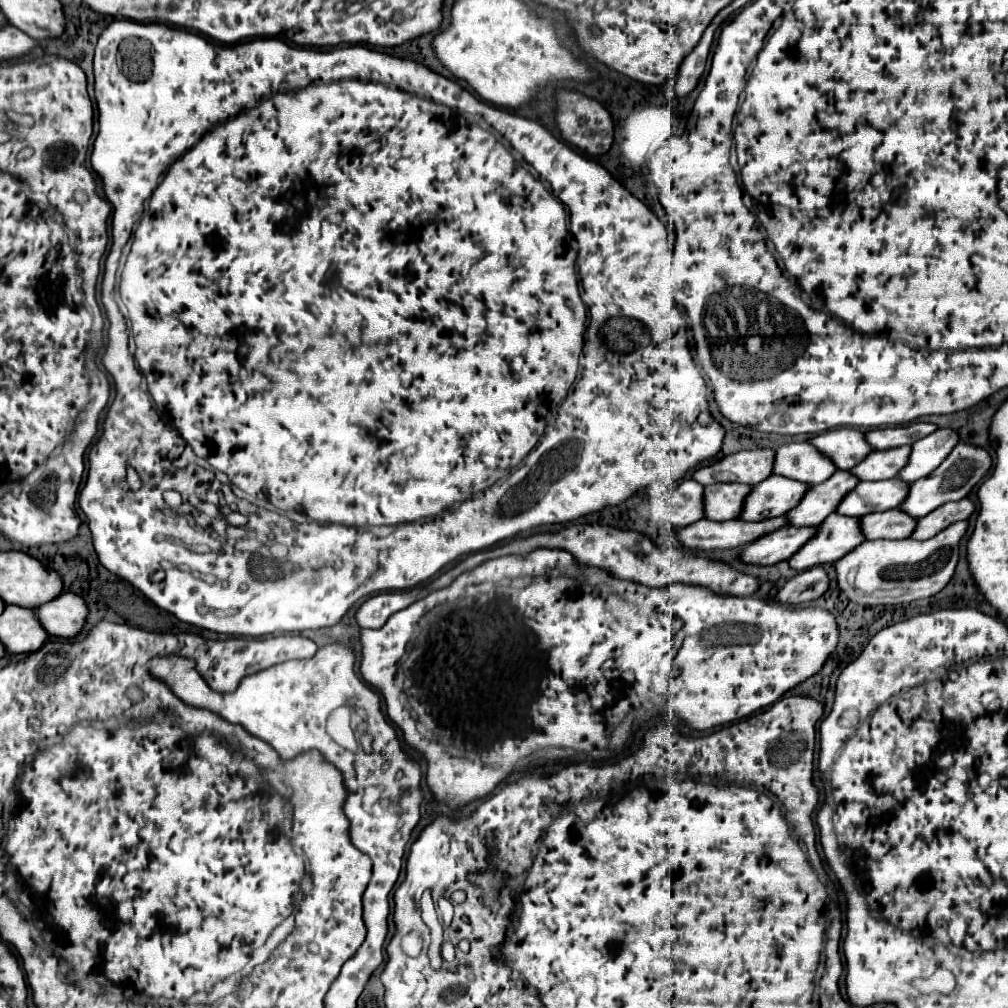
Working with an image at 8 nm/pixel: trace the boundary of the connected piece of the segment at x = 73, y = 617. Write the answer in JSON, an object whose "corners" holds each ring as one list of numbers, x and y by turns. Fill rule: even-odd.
{"corners":[[62,593,56,599,34,607,34,615,50,637,74,637,86,619,84,599,74,593]]}

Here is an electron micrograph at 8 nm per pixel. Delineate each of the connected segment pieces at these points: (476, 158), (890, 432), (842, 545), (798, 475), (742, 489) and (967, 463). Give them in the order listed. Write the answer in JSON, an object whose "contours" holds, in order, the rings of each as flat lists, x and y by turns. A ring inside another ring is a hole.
{"contours":[[[120,19,120,21,112,21,112,23,110,23,110,25,108,25,108,27,106,27,106,29,104,29,104,31,102,31,102,35,100,35,100,39,98,39,98,43,96,43,96,55,94,55,94,77,96,77,96,83,94,83,94,95,96,95,96,105,98,105,98,137,96,137,96,143,94,143,94,151,92,151,92,167,94,167,94,171,96,171,96,173,98,173,98,175,100,175,100,179,102,179,102,185,104,185,104,193,106,193,106,199,108,199,108,201,110,201,110,203,112,203,112,205,114,205,114,215,112,215,112,247,110,247,110,253,108,253,108,257,106,257,106,267,104,267,104,281,102,281,102,303,104,303,104,309,106,309,106,317,108,317,108,321,110,321,110,329,108,329,108,347,106,347,106,353,104,353,104,357,102,357,102,363,104,363,104,367,106,367,106,371,108,371,108,373,110,373,110,375,112,375,112,377,114,377,114,383,116,383,116,398,115,398,115,399,114,399,114,403,112,403,112,405,111,405,111,406,110,406,110,407,109,407,109,410,108,410,108,417,106,417,106,421,104,421,104,433,102,433,102,437,100,437,100,441,98,441,98,443,96,443,96,445,94,445,94,447,92,447,92,451,90,451,90,469,88,469,88,479,86,479,86,487,84,487,84,489,82,489,82,493,80,493,80,507,82,507,82,511,84,511,84,513,86,513,86,517,88,517,88,525,90,525,90,531,92,531,92,539,94,539,94,549,96,549,96,553,98,553,98,559,100,559,100,563,102,563,102,565,104,565,104,567,106,567,106,569,108,569,108,571,112,571,112,573,116,573,116,575,118,575,118,577,122,577,122,579,126,579,126,581,128,581,128,583,132,583,132,585,134,585,134,587,136,587,136,589,140,589,140,591,142,591,142,593,144,593,144,595,146,595,146,597,148,597,148,599,150,599,150,601,152,601,152,603,156,603,156,605,158,605,158,607,160,607,160,609,164,609,164,611,168,611,168,613,172,613,172,615,176,615,176,617,178,617,178,619,180,619,180,621,184,621,184,623,190,623,190,625,196,625,196,627,202,627,202,629,210,629,210,631,216,631,216,633,226,633,226,635,250,635,250,637,260,637,260,635,270,635,270,633,292,633,292,631,304,631,304,629,320,629,320,627,330,627,330,625,336,625,336,623,338,623,338,621,340,621,340,619,342,619,342,617,344,617,344,615,346,615,346,613,348,613,348,609,350,609,350,607,352,607,352,605,354,605,354,603,358,603,358,601,360,601,360,599,364,599,364,597,366,597,366,595,372,595,372,594,376,594,376,593,379,593,379,592,382,592,382,591,404,591,404,590,407,590,407,589,412,589,412,587,416,587,416,585,418,585,418,583,424,583,424,581,428,581,428,579,430,579,430,577,434,577,434,575,436,575,436,573,438,573,438,571,442,571,442,569,444,569,444,567,446,567,446,565,448,565,448,563,454,563,454,561,456,561,456,559,458,559,458,557,462,557,462,555,468,555,468,553,476,553,476,551,482,551,482,549,488,549,488,547,492,547,492,545,496,545,496,543,500,543,500,541,506,541,506,539,514,539,514,537,518,537,518,535,522,535,522,533,528,533,528,531,532,531,532,529,534,529,534,527,540,527,540,525,548,525,548,523,550,523,550,525,552,525,552,523,568,523,568,521,574,521,574,519,578,519,578,517,582,517,582,515,588,515,588,513,594,513,594,511,600,511,600,509,604,509,604,507,608,507,608,505,618,505,618,503,620,503,620,501,624,501,624,499,628,499,628,497,630,497,630,495,632,495,632,493,634,493,634,491,638,491,638,489,640,489,640,487,648,487,648,485,652,485,652,484,653,484,653,483,659,483,659,485,676,485,676,483,678,483,678,481,680,481,680,479,682,479,682,477,684,477,684,473,686,473,686,471,688,471,688,469,692,469,692,467,696,467,696,465,698,465,698,463,700,463,700,461,704,461,704,459,710,459,710,457,714,457,714,455,716,455,716,453,718,453,718,451,720,451,720,447,722,447,722,439,724,439,724,429,722,429,722,427,720,427,720,425,718,425,718,423,716,423,716,421,712,421,712,423,708,423,708,425,702,425,702,423,698,423,698,415,700,415,700,413,702,413,702,411,706,411,706,409,708,409,708,401,706,401,706,383,704,383,704,377,702,377,702,373,700,373,700,369,698,369,698,367,696,367,696,363,694,363,694,359,692,359,692,355,690,355,690,349,688,349,688,337,686,337,686,321,684,321,684,317,682,317,682,313,680,313,680,311,678,311,678,309,676,309,676,307,674,307,674,309,670,309,670,305,676,305,676,303,674,303,674,297,672,297,672,293,674,293,674,291,672,291,672,289,660,289,660,287,658,287,658,285,660,285,660,269,662,269,662,263,664,263,664,259,666,259,666,255,668,255,668,253,670,253,670,239,668,239,668,231,666,231,666,227,664,227,664,223,662,223,662,221,660,221,660,219,658,219,658,217,656,217,656,215,654,215,654,213,652,213,652,211,650,211,650,209,648,209,648,207,646,207,646,205,644,205,644,203,642,203,642,201,638,201,638,199,636,199,636,197,634,197,634,195,632,195,632,193,630,193,630,191,628,191,628,189,624,189,624,187,622,187,622,185,620,185,620,183,618,183,618,181,616,181,616,179,614,179,614,177,612,177,612,175,610,175,610,173,608,173,608,171,606,171,606,169,604,169,604,167,603,167,603,166,602,166,602,165,600,165,600,163,598,163,598,161,597,161,597,160,595,160,595,159,590,159,590,158,589,158,589,157,587,157,587,156,584,156,584,155,582,155,582,154,581,154,581,153,579,153,579,152,578,152,578,151,576,151,576,150,574,150,574,149,570,149,570,147,568,147,568,145,567,145,567,144,566,144,566,143,564,143,564,142,562,142,562,141,558,141,558,139,556,139,556,137,554,137,554,135,552,135,552,133,550,133,550,131,548,131,548,129,546,129,546,127,542,127,542,124,540,124,540,123,539,123,539,122,537,122,537,121,535,121,535,120,532,120,532,119,524,119,524,117,522,117,522,116,520,116,520,115,519,115,519,114,517,114,517,115,514,115,514,113,508,113,508,111,506,111,506,109,496,109,496,107,490,107,490,105,491,105,491,104,489,104,489,103,486,103,486,102,484,102,484,103,483,103,483,102,482,102,482,100,481,100,481,101,480,101,480,100,479,100,479,99,478,99,478,98,477,98,477,97,476,97,476,96,475,96,475,95,474,95,474,94,472,94,472,93,468,93,468,91,466,91,466,89,462,89,462,87,460,87,460,85,458,85,458,83,456,83,456,81,448,81,448,79,444,79,444,77,442,77,442,75,436,75,436,73,432,73,432,71,430,71,430,69,428,69,428,67,424,67,424,65,418,65,418,63,414,63,414,61,408,61,408,59,398,59,398,57,394,57,394,56,391,56,391,55,388,55,388,54,386,54,386,53,381,53,381,52,378,52,378,51,376,51,376,50,374,50,374,49,372,49,372,48,369,48,369,47,366,47,366,46,363,46,363,45,350,45,350,46,347,46,347,47,334,47,334,49,306,49,306,47,292,47,292,45,288,45,288,43,284,43,284,41,280,41,280,39,254,39,254,41,248,41,248,43,238,43,238,45,218,45,218,43,214,43,214,41,210,41,210,39,206,39,206,37,202,37,202,35,198,35,198,33,192,33,192,31,184,31,184,29,174,29,174,27,168,27,168,25,160,25,160,23,154,23,154,25,152,25,152,23,136,23,136,21,126,21,126,19],[462,113,470,113,470,114,471,114,471,113,476,113,476,115,482,115,482,117,484,117,484,119,486,119,486,123,490,123,490,125,492,125,492,127,494,127,494,129,496,129,496,131,500,131,500,133,502,133,502,135,504,135,504,137,506,137,506,139,508,139,508,141,510,141,510,143,512,143,512,147,514,147,514,149,516,149,516,151,518,151,518,153,520,153,520,155,522,155,522,157,524,157,524,161,526,161,526,163,530,163,530,165,532,165,532,167,534,167,534,169,536,169,536,171,538,171,538,173,540,173,540,179,544,179,544,181,548,181,548,183,550,183,550,187,552,187,552,193,554,193,554,195,556,195,556,197,558,197,558,199,560,199,560,201,561,201,561,202,562,202,562,203,563,203,563,204,564,204,564,205,565,205,565,206,566,206,566,207,568,207,568,209,570,209,570,213,572,213,572,216,569,216,569,218,568,218,568,220,569,220,569,224,570,224,570,227,569,227,569,231,568,231,568,253,566,253,566,213,564,213,564,205,562,205,562,203,560,203,560,201,558,201,558,199,556,199,556,197,554,197,554,195,552,195,552,193,550,193,550,191,548,191,548,189,546,189,546,187,544,187,544,185,542,185,542,181,540,181,540,179,536,179,536,177,534,177,534,175,532,175,532,173,530,173,530,171,526,171,526,169,524,169,524,167,522,167,522,163,520,163,520,161,516,161,516,159,514,159,514,157,512,157,512,153,510,153,510,151,508,151,508,149,506,149,506,147,504,147,504,145,502,145,502,143,500,143,500,141,496,141,496,137,494,137,494,135,492,135,492,133,490,133,490,131,486,131,486,129,482,129,482,127,478,127,478,125,474,125,474,123,470,123,470,121,468,121,468,119,466,119,466,117,464,117,464,115,462,115],[570,233,571,233,571,235,572,235,572,238,573,238,573,239,575,239,575,240,576,240,576,241,577,241,577,243,578,243,578,250,577,250,577,253,578,253,578,254,577,254,577,260,576,260,576,251,574,251,574,249,570,249],[574,261,576,261,576,265,577,265,577,270,578,270,578,275,579,275,579,278,580,278,580,281,581,281,581,283,582,283,582,287,586,287,586,289,584,289,584,291,586,291,586,299,584,299,584,301,586,301,586,307,588,307,588,313,590,313,590,325,588,325,588,329,586,329,586,327,584,327,584,323,586,323,586,307,584,307,584,303,582,303,582,299,580,299,580,295,578,295,578,279,576,279,576,269,574,269],[178,353,182,353,182,355,186,355,186,357,180,357,180,359,178,359,178,357,176,357,176,355,178,355],[142,373,144,373,144,377,146,377,146,381,148,381,148,391,150,391,150,395,152,395,152,397,150,397,150,395,148,395,148,393,144,393,144,387,142,387],[152,399,154,399,154,403,156,403,156,407,158,407,158,409,160,409,160,413,164,413,164,415,166,415,166,417,168,417,168,421,170,421,170,423,172,423,172,425,174,425,174,427,176,427,176,429,178,429,178,431,180,431,180,433,176,433,176,431,174,431,174,429,172,429,172,427,170,427,170,425,166,425,166,423,164,423,164,421,162,421,162,419,160,419,160,415,156,415,156,411,154,411,154,407,152,407],[560,401,562,401,562,405,559,405,559,407,558,407,558,410,557,410,557,411,556,411,556,413,555,413,555,417,554,417,554,421,550,421,550,423,548,423,548,425,546,425,546,421,548,421,548,419,550,419,550,417,552,417,552,407,554,407,554,405,556,405,556,403,560,403],[192,463,195,463,195,464,197,464,197,465,198,465,198,466,200,466,200,467,202,467,202,468,205,468,205,469,211,469,211,470,213,470,213,471,214,471,214,473,215,473,215,483,212,483,212,485,206,485,206,489,204,489,204,491,202,491,202,493,196,493,196,494,197,494,197,495,199,495,199,496,200,496,200,495,203,495,203,496,204,496,204,495,205,495,205,496,206,496,206,495,207,495,207,496,209,496,209,495,210,495,210,497,211,497,211,499,210,499,210,497,209,497,209,498,208,498,208,502,209,502,209,501,210,501,210,502,212,502,212,503,213,503,213,504,216,504,216,505,218,505,218,504,219,504,219,497,218,497,218,493,219,493,219,496,220,496,220,497,221,497,221,501,222,501,222,497,223,497,223,489,224,489,224,492,225,492,225,491,226,491,226,489,231,489,231,491,232,491,232,493,233,493,233,494,234,494,234,495,236,495,236,497,237,497,237,502,236,502,236,508,237,508,237,511,238,511,238,512,240,512,240,513,242,513,242,514,244,514,244,515,247,515,247,516,248,516,248,518,249,518,249,522,248,522,248,525,246,525,246,529,250,529,250,531,254,531,254,533,252,533,252,537,254,537,254,539,260,539,260,541,262,541,262,546,261,546,261,549,262,549,262,551,263,551,263,549,269,549,269,551,270,551,270,548,271,548,271,547,270,547,270,545,272,545,272,543,278,543,278,559,272,559,272,557,265,557,265,556,264,556,264,553,252,553,252,551,238,551,238,549,236,549,236,547,232,547,232,543,216,543,216,539,210,539,210,535,208,535,208,533,207,533,207,532,203,532,203,533,200,533,200,532,198,532,198,531,196,531,196,529,194,529,194,527,192,527,192,525,190,525,190,523,188,523,188,519,186,519,186,517,184,517,184,519,182,519,182,517,178,517,178,515,182,515,182,513,190,513,190,509,192,509,192,505,188,505,188,501,184,501,184,505,182,505,182,507,180,507,180,509,178,509,178,511,176,511,176,509,170,509,170,507,168,507,168,505,166,505,166,503,164,503,164,499,162,499,162,493,164,493,164,491,166,491,166,489,170,489,170,483,172,483,172,487,176,487,176,483,178,483,178,485,180,485,180,481,170,481,170,477,174,477,174,473,176,473,176,467,178,467,178,468,185,468,185,467,186,467,186,466,188,466,188,465,189,465,189,464,192,464],[502,477,504,477,504,485,494,485,494,483,496,483,496,481,498,481,498,479,502,479],[468,509,470,509,470,511,474,511,474,521,464,521,464,513,468,513],[370,525,394,525,394,527,392,527,392,531,390,531,390,529,388,529,388,531,386,531,386,535,378,535,378,533,376,533,376,527,370,527],[312,542,314,542,314,543,316,543,316,542,318,542,318,543,316,543,316,551,322,551,322,555,324,555,324,557,322,557,322,559,324,559,324,561,326,561,326,563,322,563,322,567,312,567,312,565,310,565,310,567,308,567,308,569,300,569,300,565,296,565,296,569,288,569,288,567,284,567,284,569,282,569,282,568,283,568,283,565,285,565,285,563,286,563,286,557,288,557,288,553,290,553,290,545,296,545,296,543,312,543],[352,559,378,559,378,563,374,563,374,565,352,565]],[[910,423,904,427,872,429,866,433,866,441,872,445,872,449,894,449,902,445,912,445,932,431,936,431,936,425,932,423]],[[832,513,816,527,816,537,806,541,804,547,788,559,788,565,796,571,806,571,810,567,834,563,862,541,864,535,856,517]],[[806,443,782,445,774,457,774,475,782,475,806,485,818,485,836,471,834,463]],[[714,483,704,487,704,517,712,521,734,519,750,487,742,483]],[[958,443,952,453,946,457,946,461,942,461,940,467,936,467,928,477,924,479,918,479,916,483,910,485,910,491,908,491,908,497,900,503,900,511,906,511,910,517,924,517,928,515,930,511,938,509,940,505,948,503,948,501,960,501,964,499,978,483,980,479,988,473,990,469,990,455,988,451,980,449,980,447,974,447,974,445,968,445,968,443]]]}

